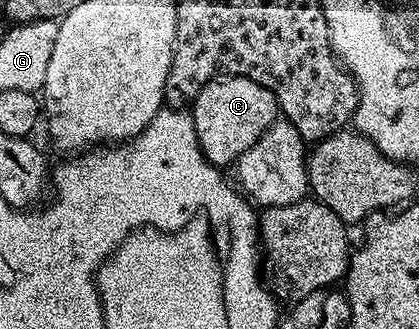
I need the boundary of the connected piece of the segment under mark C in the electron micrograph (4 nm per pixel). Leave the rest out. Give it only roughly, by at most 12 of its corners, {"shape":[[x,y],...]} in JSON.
{"shape":[[220,77],[189,112],[203,158],[231,167],[275,122],[275,96]]}

